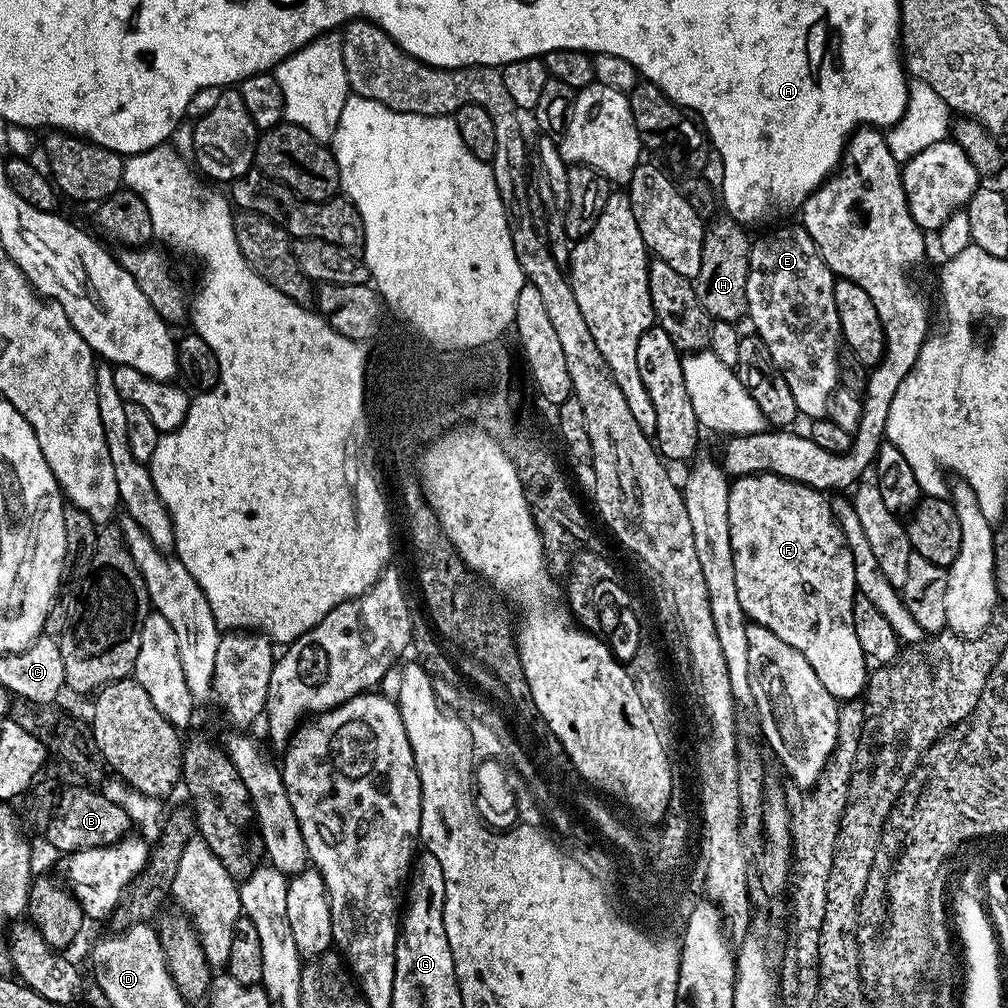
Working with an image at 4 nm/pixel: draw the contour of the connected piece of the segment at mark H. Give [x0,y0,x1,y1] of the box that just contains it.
[694,214,752,322]

